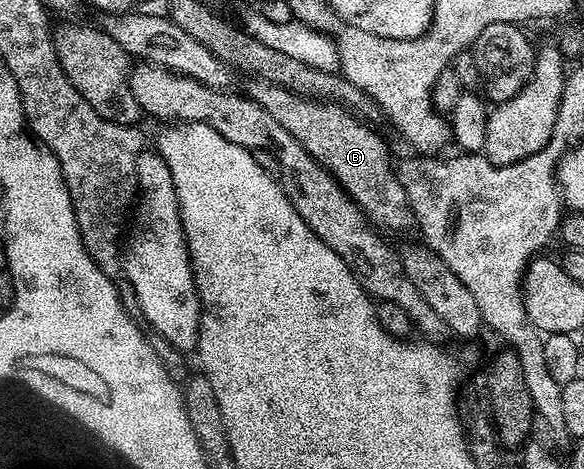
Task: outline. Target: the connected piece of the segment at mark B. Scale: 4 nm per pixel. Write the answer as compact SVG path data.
M250 79L247 95L296 138L329 173L341 183L341 189L355 201L382 233L405 232L414 227L413 212L409 209L407 194L395 171L395 160L389 157L385 140L368 123L362 122L346 107L334 102L309 99L277 87L265 79Z

